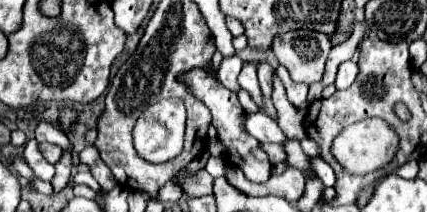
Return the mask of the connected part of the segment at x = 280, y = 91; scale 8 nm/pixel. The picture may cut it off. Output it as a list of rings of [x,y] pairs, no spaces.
[[[273,73],[273,105],[277,109],[277,123],[281,131],[285,131],[287,139],[305,139],[305,129],[303,129],[303,115],[289,103],[285,95],[285,87],[277,73]]]

